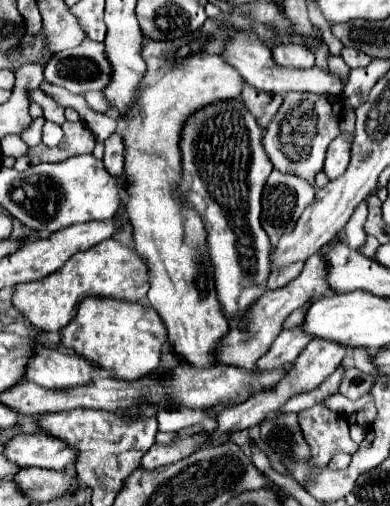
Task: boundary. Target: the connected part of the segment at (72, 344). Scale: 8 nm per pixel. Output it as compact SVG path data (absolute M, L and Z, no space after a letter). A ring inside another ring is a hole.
M87 296L79 304L77 316L61 330L61 344L89 358L101 370L111 370L113 378L139 380L159 368L161 350L167 344L167 330L159 314L147 304Z

